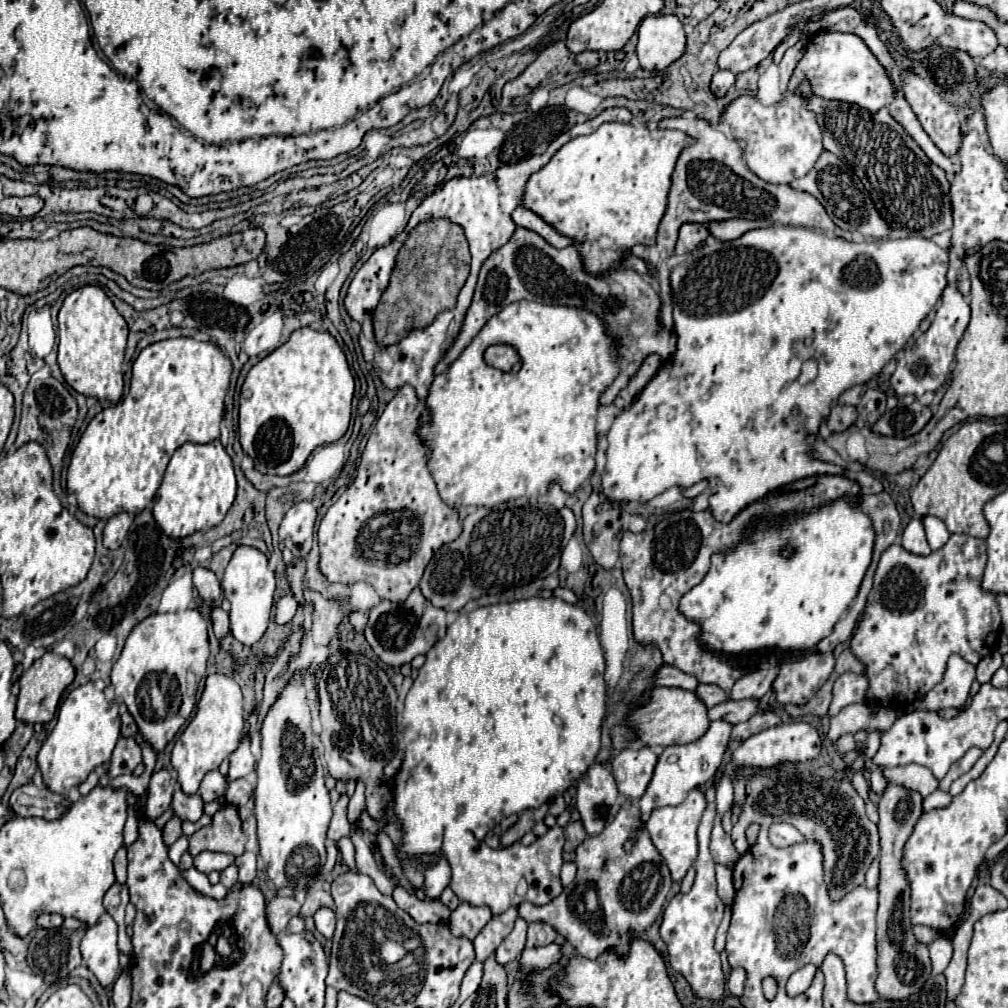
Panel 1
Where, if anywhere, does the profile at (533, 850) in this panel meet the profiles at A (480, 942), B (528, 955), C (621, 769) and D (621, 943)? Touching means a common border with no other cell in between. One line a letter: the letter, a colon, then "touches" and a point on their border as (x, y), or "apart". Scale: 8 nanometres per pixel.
A: touches (505, 910)
B: apart
C: apart
D: touches (542, 905)

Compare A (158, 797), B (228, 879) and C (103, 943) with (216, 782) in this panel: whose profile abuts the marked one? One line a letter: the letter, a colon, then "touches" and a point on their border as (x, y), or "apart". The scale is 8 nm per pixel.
A: apart
B: apart
C: apart

